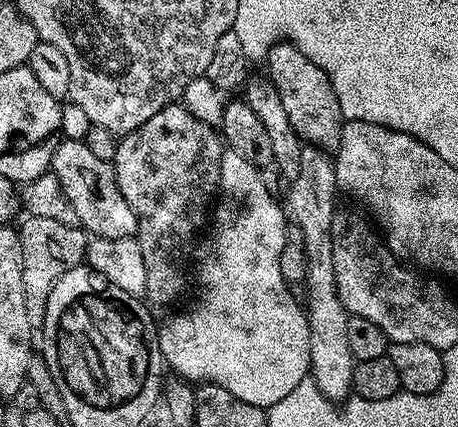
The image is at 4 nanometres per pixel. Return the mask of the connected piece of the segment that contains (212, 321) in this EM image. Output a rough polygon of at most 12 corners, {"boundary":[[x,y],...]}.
{"boundary":[[224,149],[199,299],[159,326],[192,384],[269,408],[311,373],[289,218]]}

